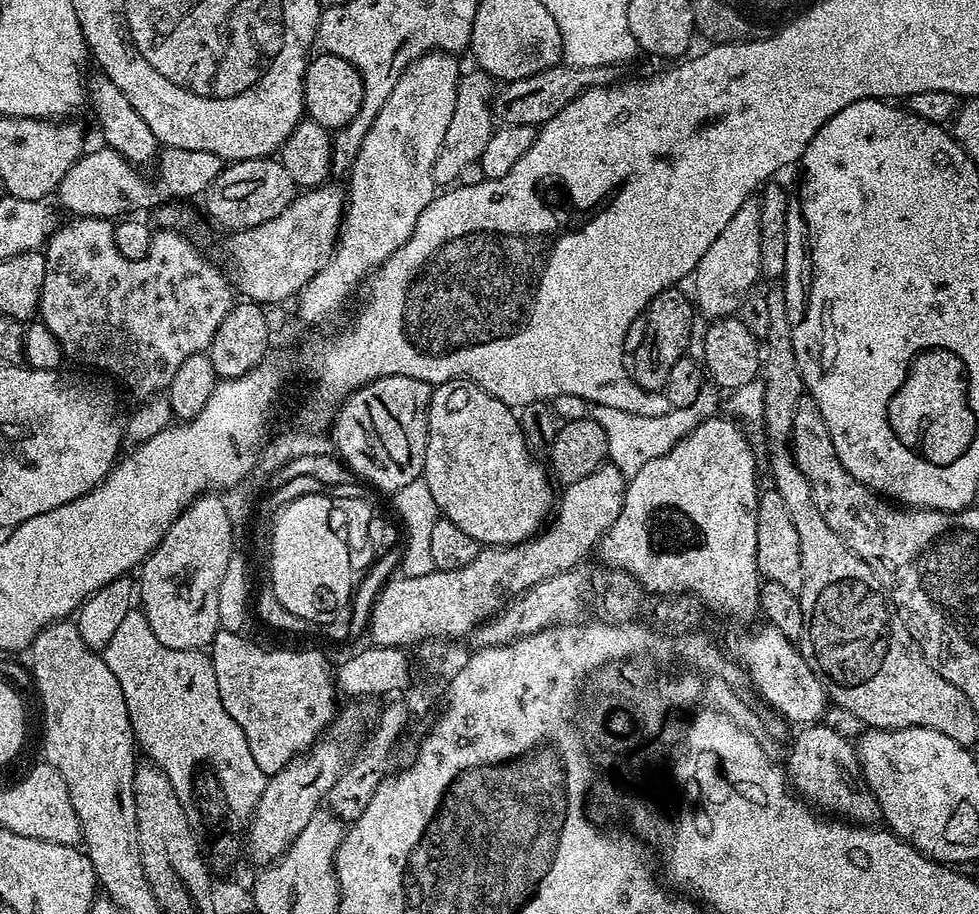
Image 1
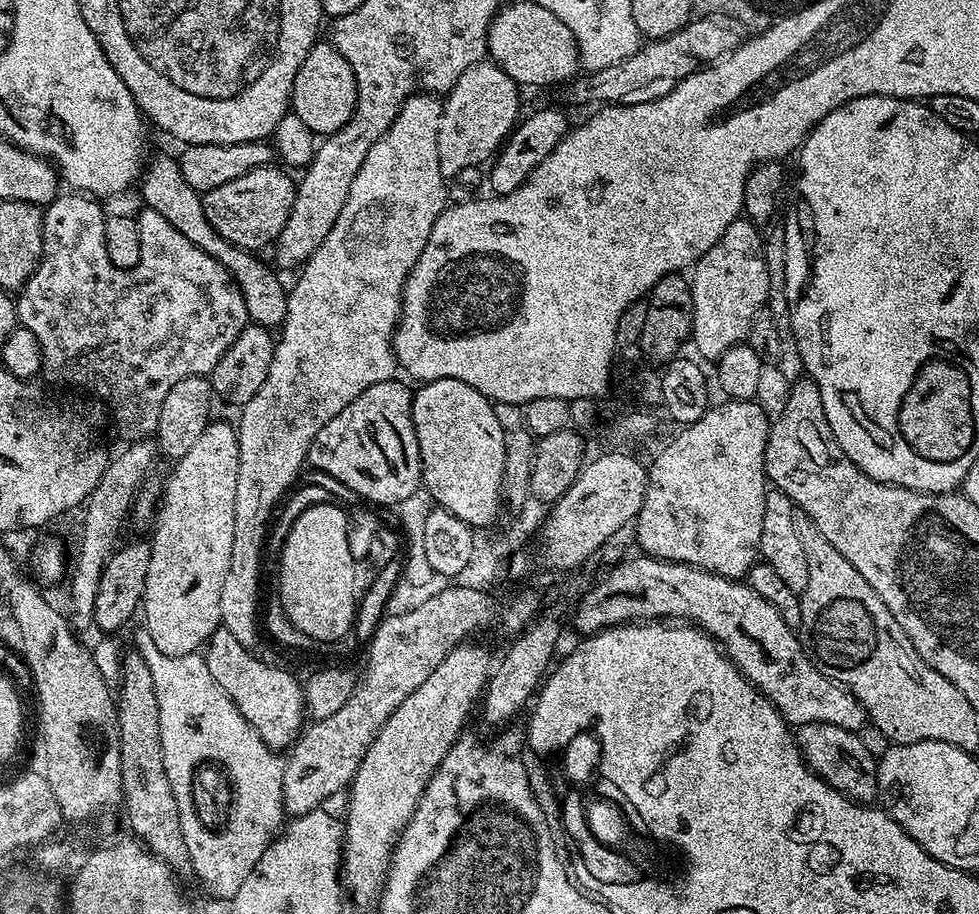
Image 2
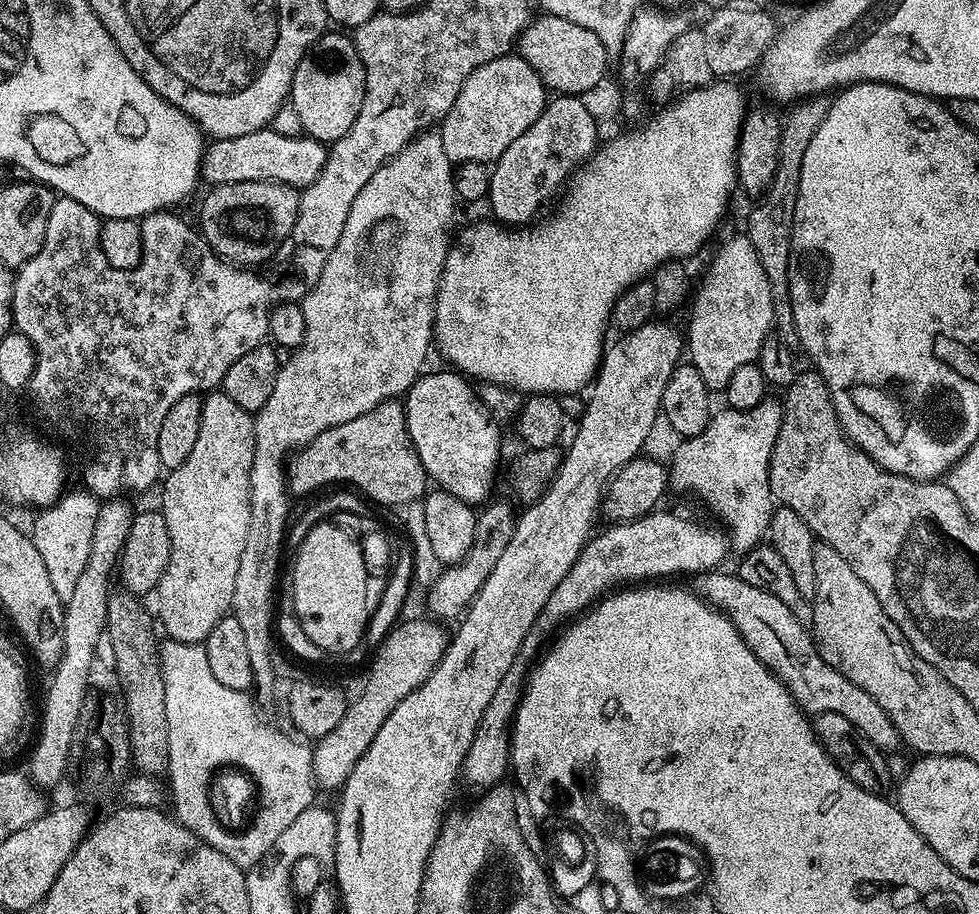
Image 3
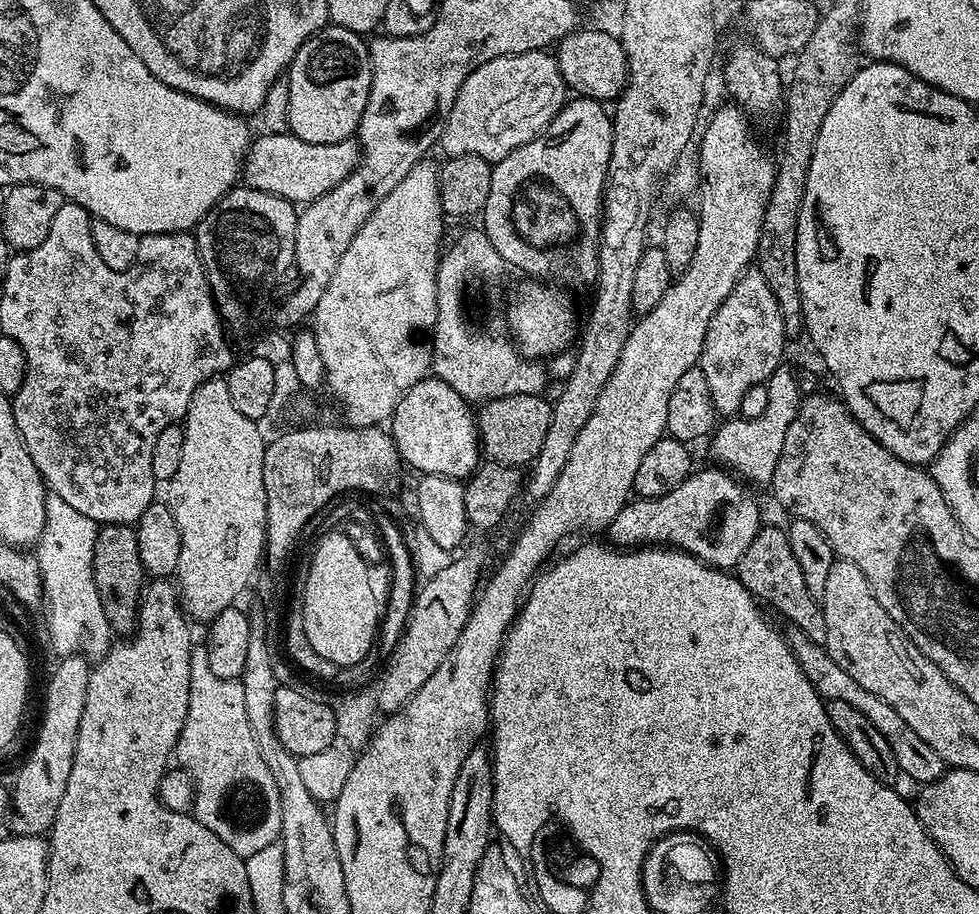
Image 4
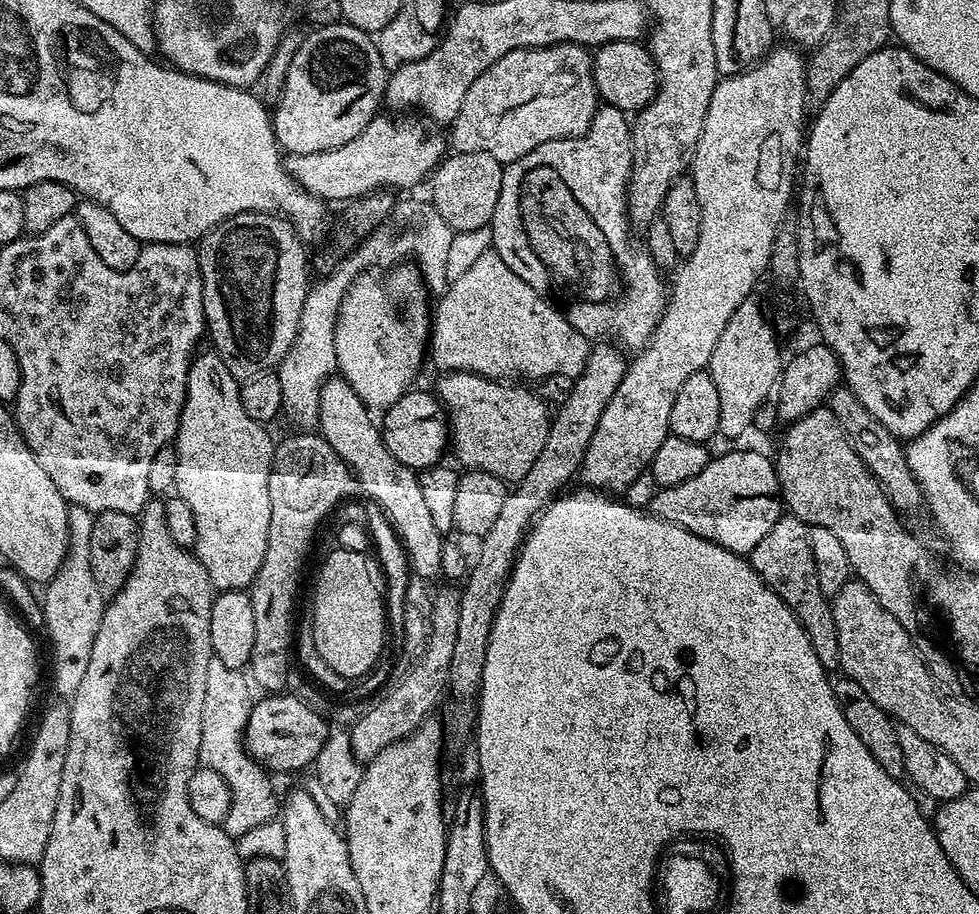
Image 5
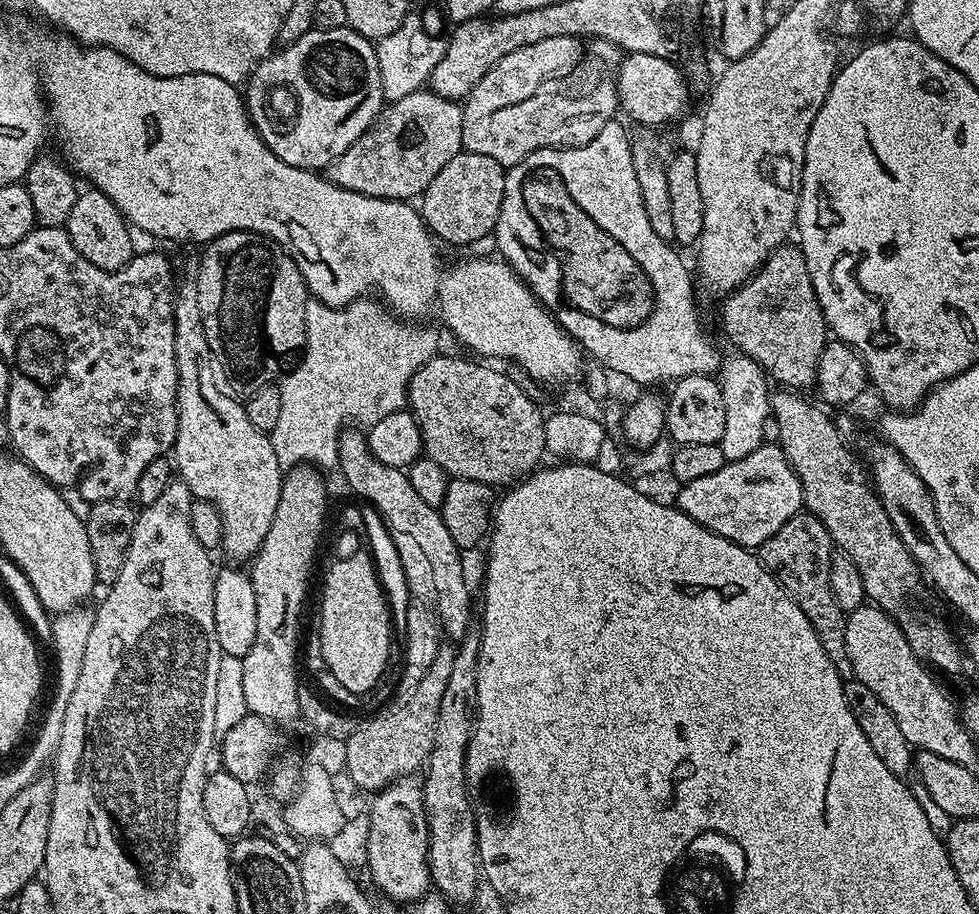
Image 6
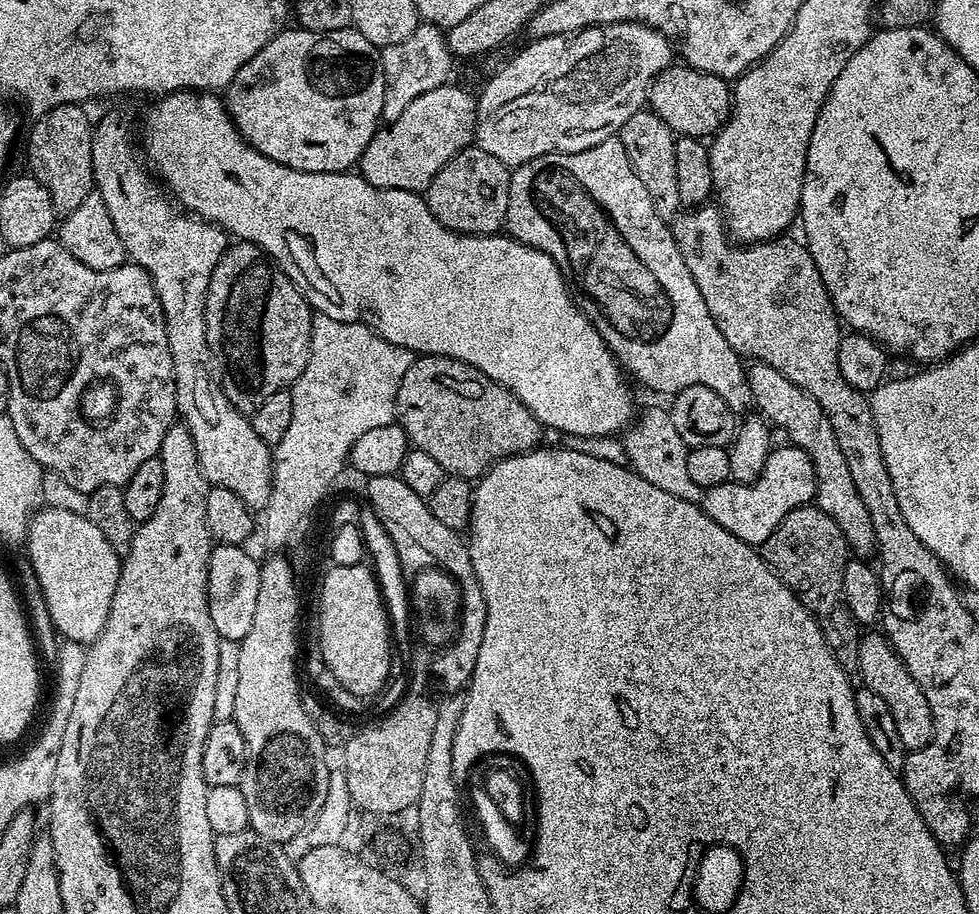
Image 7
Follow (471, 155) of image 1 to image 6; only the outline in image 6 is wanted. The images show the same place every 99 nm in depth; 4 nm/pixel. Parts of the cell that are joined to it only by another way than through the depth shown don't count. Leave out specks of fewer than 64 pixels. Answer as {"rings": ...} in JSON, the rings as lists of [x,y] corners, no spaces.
{"rings":[[[578,36],[542,38],[542,42],[506,54],[506,58],[482,74],[472,93],[463,101],[463,151],[487,154],[494,162],[511,166],[543,148],[577,148],[589,144],[620,108],[616,79],[620,76],[621,59],[622,50],[617,44],[591,38],[583,40]]]}

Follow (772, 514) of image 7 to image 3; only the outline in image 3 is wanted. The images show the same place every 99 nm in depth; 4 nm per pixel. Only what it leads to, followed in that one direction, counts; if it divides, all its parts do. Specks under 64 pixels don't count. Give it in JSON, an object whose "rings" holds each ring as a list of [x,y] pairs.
{"rings":[[[684,504],[678,505],[673,512],[664,507],[657,507],[637,520],[609,523],[605,532],[597,531],[593,535],[578,554],[574,566],[570,566],[566,578],[554,586],[554,594],[550,594],[536,619],[535,630],[528,633],[520,648],[521,657],[535,657],[541,651],[539,632],[555,633],[617,586],[644,582],[649,578],[672,578],[668,576],[675,572],[711,572],[723,565],[720,563],[724,555],[729,555],[730,540],[715,523],[700,524],[695,510]]]}

